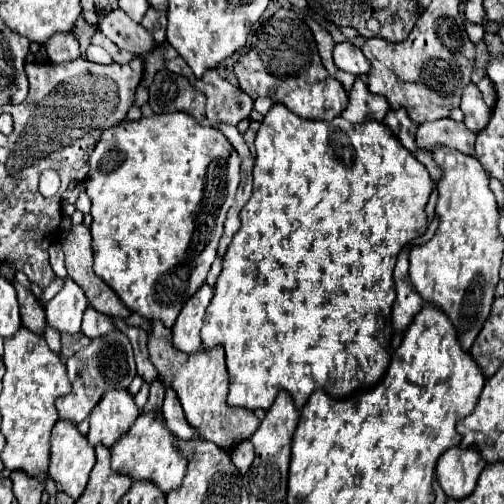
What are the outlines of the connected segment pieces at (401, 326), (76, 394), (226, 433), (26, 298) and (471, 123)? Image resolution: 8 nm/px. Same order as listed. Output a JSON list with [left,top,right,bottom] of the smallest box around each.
[[391,214,439,332],[55,330,135,424],[149,322,259,454],[13,280,45,334],[459,84,491,134]]

